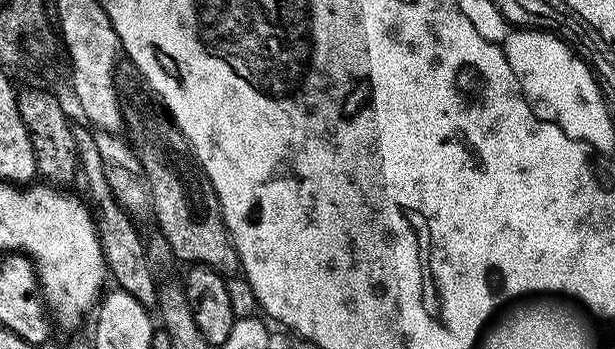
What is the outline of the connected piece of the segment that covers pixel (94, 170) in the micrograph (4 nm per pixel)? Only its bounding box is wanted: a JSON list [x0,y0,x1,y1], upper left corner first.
[71,125,158,312]

